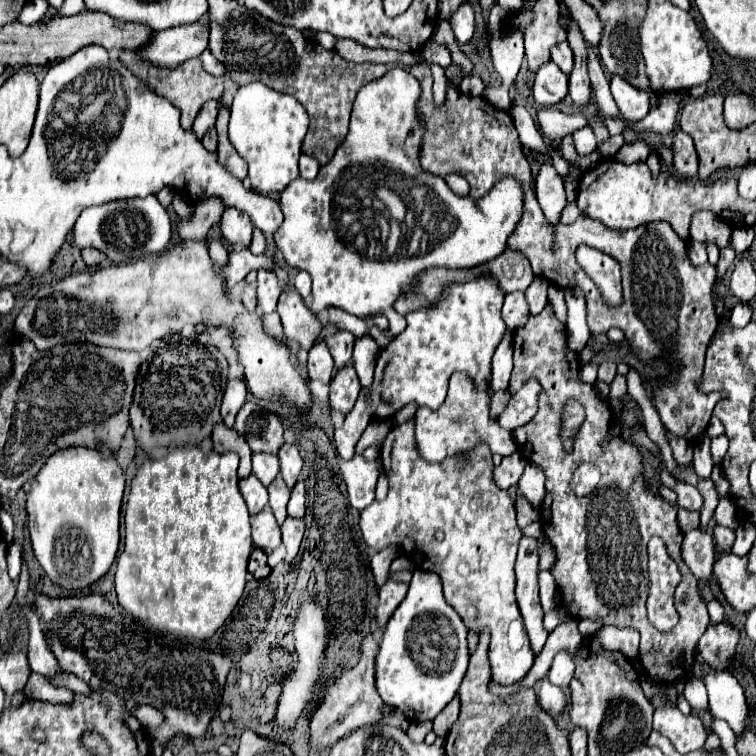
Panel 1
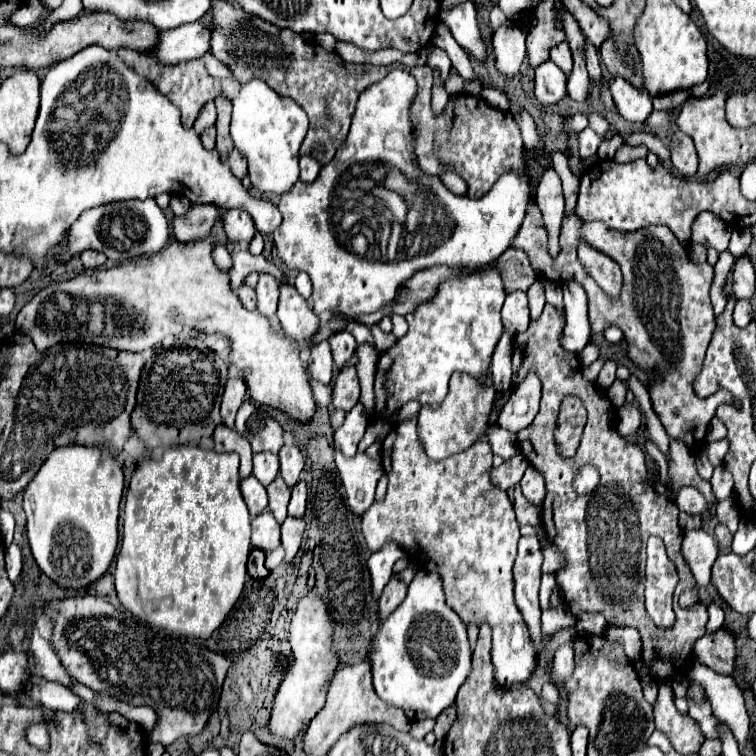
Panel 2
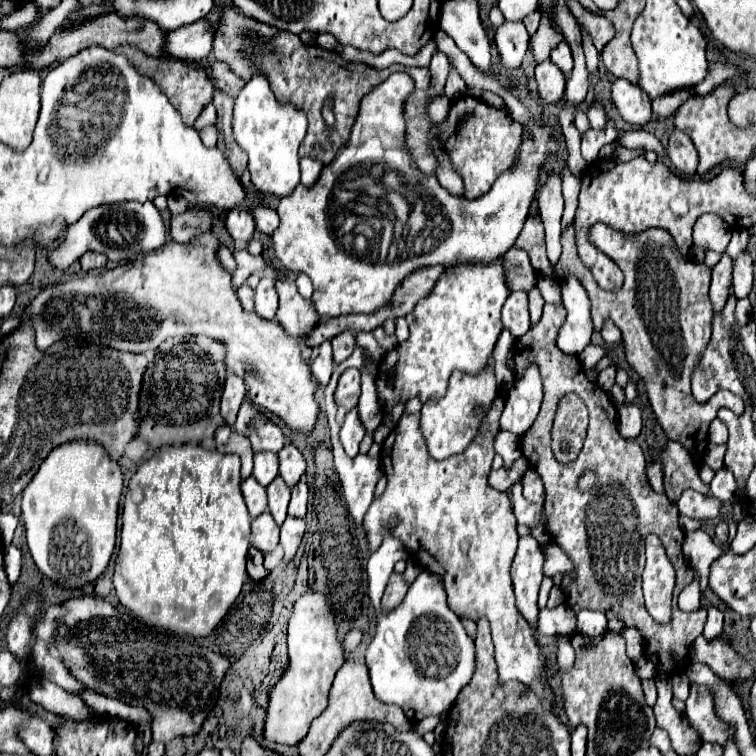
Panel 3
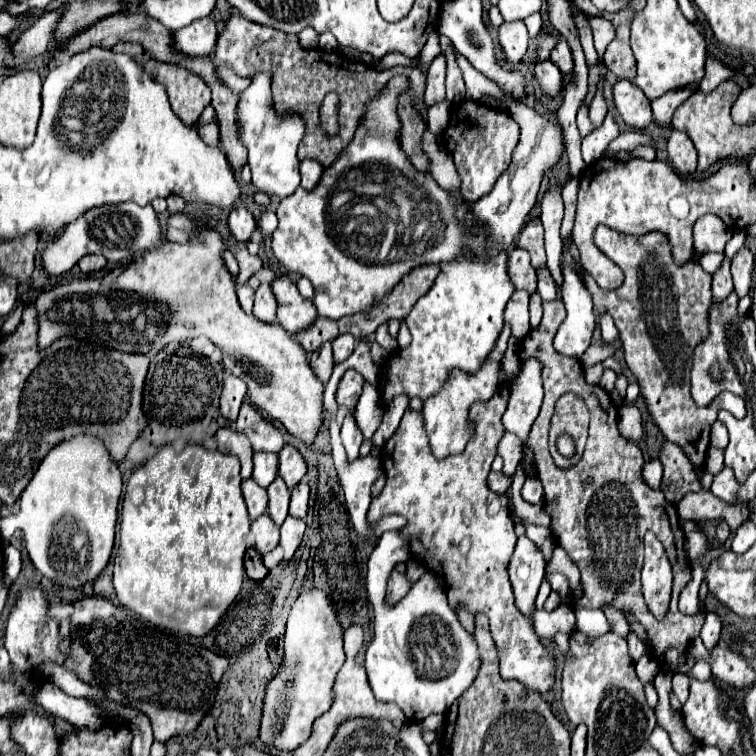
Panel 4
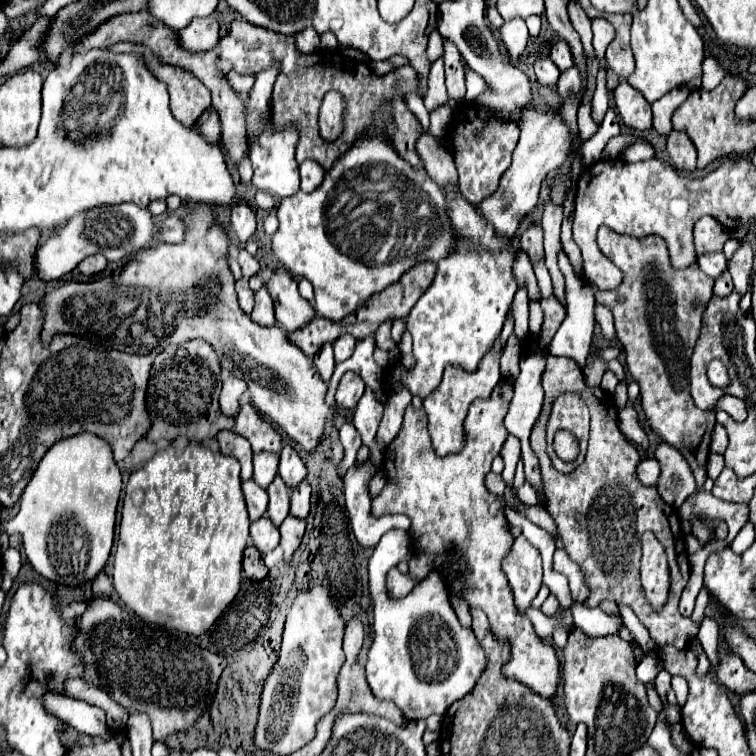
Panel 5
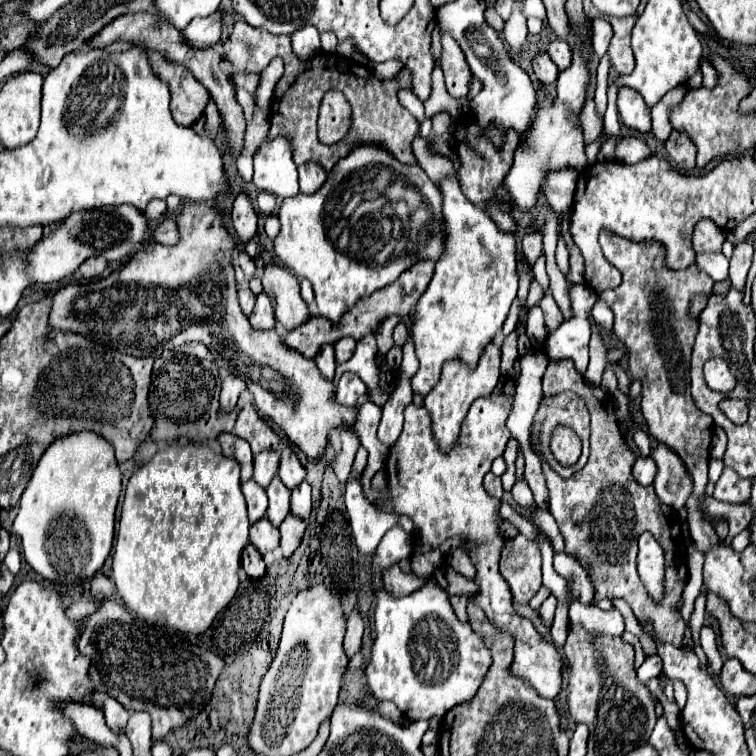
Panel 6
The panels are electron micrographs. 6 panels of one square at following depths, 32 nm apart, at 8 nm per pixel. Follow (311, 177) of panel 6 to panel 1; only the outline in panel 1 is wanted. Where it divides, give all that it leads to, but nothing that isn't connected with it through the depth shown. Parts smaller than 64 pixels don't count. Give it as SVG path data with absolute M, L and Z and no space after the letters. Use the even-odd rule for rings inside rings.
M306 154L300 156L300 178L312 180L312 178L316 178L318 170L320 170L320 164L316 160L312 160L312 156L306 156Z

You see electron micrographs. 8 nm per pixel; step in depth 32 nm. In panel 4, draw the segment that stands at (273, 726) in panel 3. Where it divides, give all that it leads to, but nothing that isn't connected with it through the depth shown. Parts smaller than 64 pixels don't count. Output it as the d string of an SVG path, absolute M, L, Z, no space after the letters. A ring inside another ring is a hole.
M308 590L300 594L286 624L284 666L266 690L260 740L282 750L298 748L310 736L312 722L330 708L334 678L342 664L342 630L326 592Z

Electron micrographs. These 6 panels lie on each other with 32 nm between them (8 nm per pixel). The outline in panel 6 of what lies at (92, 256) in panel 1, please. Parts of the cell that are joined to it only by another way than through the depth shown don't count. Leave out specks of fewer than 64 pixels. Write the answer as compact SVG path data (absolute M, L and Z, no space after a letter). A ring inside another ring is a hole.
M94 256L94 258L84 260L84 264L80 264L80 272L84 278L94 278L106 270L106 264L108 262L104 260L104 256Z

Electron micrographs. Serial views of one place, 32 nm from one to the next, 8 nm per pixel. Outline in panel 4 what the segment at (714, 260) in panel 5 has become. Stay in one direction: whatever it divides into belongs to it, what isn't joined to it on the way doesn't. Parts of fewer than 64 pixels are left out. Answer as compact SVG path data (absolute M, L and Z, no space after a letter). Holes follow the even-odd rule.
M708 252L706 256L702 256L702 258L700 258L700 264L702 264L702 268L704 268L706 272L710 272L710 274L712 274L712 272L714 272L714 270L720 266L722 258L724 258L722 254L714 254L714 252Z

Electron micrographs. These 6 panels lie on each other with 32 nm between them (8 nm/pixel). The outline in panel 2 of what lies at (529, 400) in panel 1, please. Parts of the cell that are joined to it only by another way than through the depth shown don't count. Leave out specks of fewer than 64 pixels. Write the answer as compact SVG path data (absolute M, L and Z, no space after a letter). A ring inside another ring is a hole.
M530 372L522 384L510 394L510 400L502 408L498 416L498 424L510 432L518 432L526 424L534 420L538 414L538 404L540 404L540 380L534 372Z

